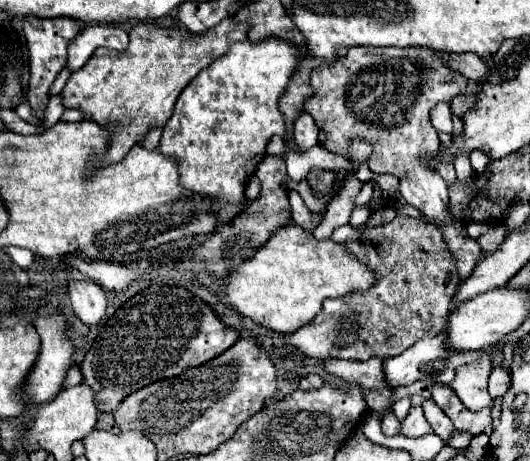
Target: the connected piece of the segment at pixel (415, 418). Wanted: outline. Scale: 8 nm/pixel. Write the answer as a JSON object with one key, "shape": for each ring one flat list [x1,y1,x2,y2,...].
{"shape":[[419,406,417,408,411,408,409,414,407,414,407,418,401,424,401,434,407,436,407,438,421,438,421,436,431,434,431,432,433,430,431,430,429,422,425,420,423,410]]}

